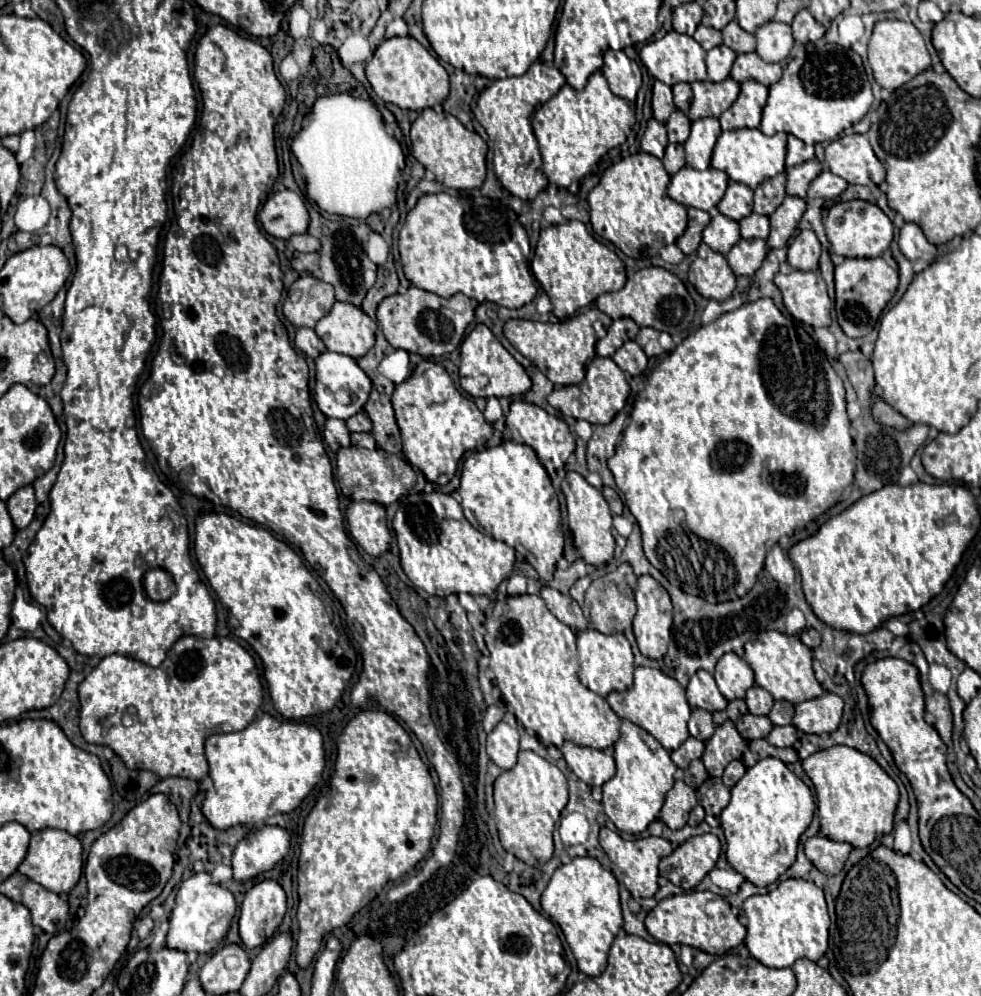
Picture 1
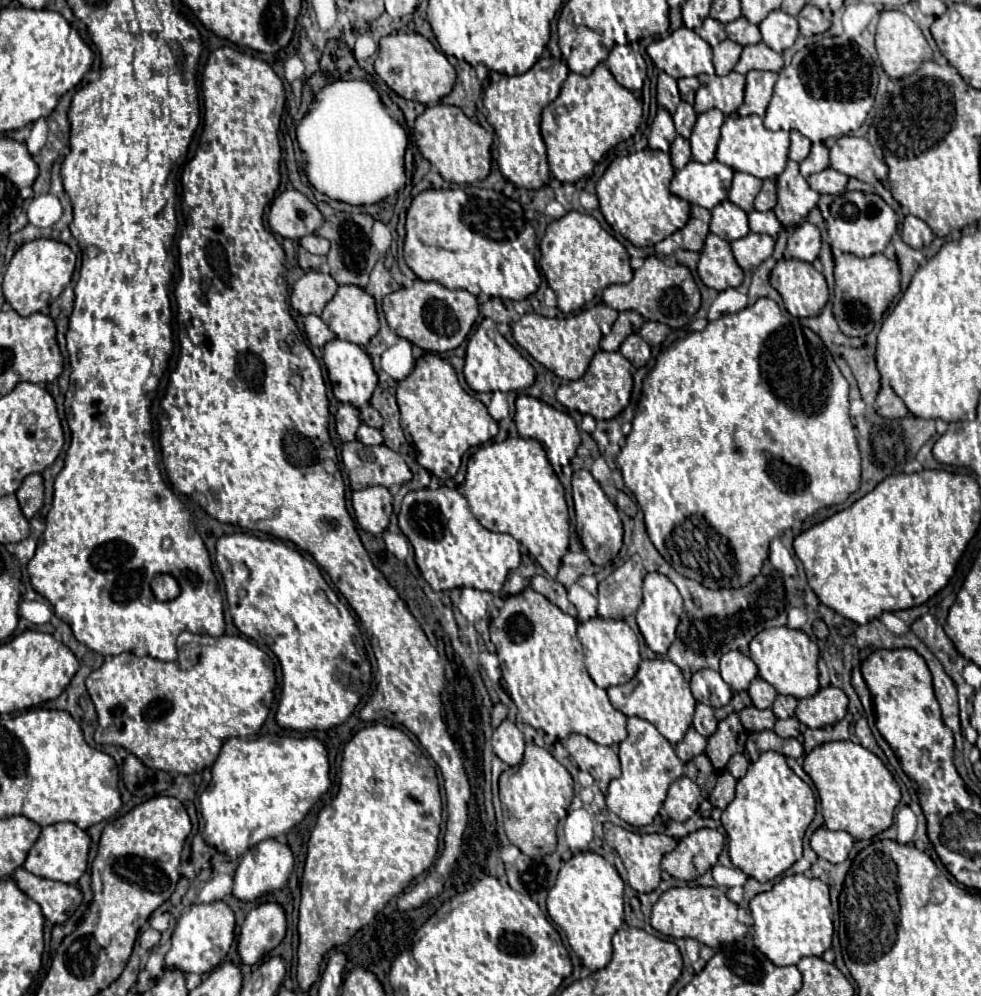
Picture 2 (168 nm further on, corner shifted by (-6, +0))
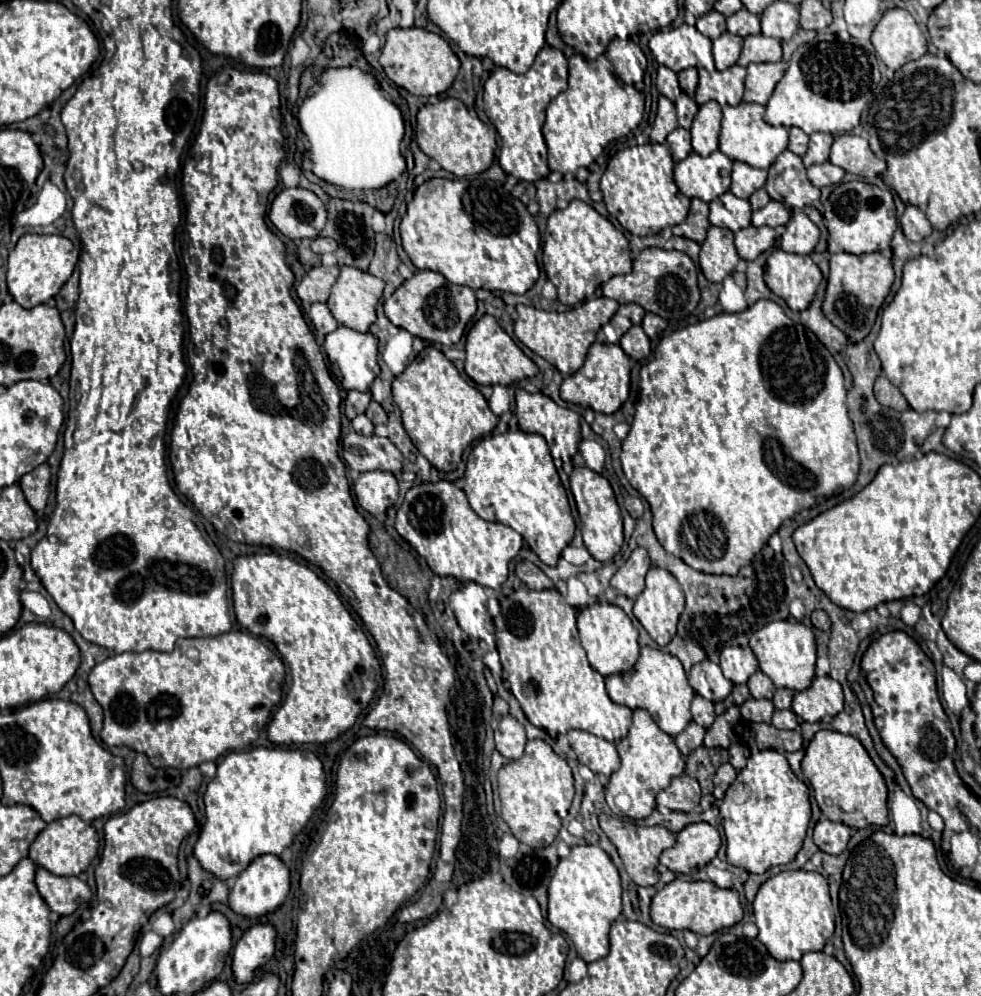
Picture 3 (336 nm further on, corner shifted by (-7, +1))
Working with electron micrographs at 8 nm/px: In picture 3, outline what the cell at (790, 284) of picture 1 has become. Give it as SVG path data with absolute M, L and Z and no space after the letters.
M775 250L767 260L765 280L793 312L803 312L813 302L823 274L811 256Z

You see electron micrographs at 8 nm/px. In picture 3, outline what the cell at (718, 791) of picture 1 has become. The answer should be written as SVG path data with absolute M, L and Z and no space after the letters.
M723 764L719 770L717 770L717 774L715 774L715 792L713 792L713 796L717 798L717 800L721 800L723 796L725 796L725 792L727 792L727 788L735 782L735 778L737 778L737 770L731 766L731 764Z

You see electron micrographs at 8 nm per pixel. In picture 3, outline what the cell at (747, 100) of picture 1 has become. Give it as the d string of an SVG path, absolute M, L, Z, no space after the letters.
M763 62L763 64L749 64L747 66L747 80L745 80L745 94L743 102L749 104L767 104L775 84L783 78L787 70L787 62Z

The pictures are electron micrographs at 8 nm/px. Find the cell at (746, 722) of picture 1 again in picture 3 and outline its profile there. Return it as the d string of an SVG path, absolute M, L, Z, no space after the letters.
M749 698L739 708L741 708L743 720L749 720L749 722L765 722L765 724L771 722L771 716L775 712L771 700L753 700L753 698Z

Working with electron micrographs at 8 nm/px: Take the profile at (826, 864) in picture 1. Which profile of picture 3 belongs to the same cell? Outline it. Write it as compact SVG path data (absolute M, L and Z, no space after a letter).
M825 818L817 822L815 832L813 832L813 840L815 840L817 848L827 854L833 854L833 856L841 854L847 848L849 836L851 836L849 826L837 824L837 822L831 822Z

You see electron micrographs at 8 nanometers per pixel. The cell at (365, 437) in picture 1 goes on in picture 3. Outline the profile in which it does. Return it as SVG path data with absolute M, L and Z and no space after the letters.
M359 414L351 424L353 424L355 432L359 432L363 436L373 436L373 422L365 414Z

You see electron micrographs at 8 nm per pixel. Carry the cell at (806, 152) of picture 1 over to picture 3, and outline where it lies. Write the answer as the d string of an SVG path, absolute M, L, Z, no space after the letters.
M791 128L789 130L789 150L795 152L797 156L803 156L807 152L807 144L809 144L809 136L801 130L801 128Z

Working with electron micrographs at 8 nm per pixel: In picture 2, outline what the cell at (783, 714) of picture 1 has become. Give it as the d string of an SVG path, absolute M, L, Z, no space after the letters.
M778 695L776 701L774 701L774 715L778 719L786 719L786 717L792 717L794 715L794 709L798 705L798 699L796 697L790 697L790 695Z

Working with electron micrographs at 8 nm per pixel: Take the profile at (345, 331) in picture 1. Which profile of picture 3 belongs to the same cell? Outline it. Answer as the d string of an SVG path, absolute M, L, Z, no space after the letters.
M345 266L331 290L327 308L341 326L367 332L377 320L375 306L383 294L383 286L383 280L369 272Z

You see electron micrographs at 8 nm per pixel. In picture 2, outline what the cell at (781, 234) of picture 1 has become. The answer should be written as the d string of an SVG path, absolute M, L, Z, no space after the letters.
M788 159L786 169L776 177L776 197L774 213L784 227L804 221L820 199L820 195L812 191L808 181L802 177L798 163L792 159Z

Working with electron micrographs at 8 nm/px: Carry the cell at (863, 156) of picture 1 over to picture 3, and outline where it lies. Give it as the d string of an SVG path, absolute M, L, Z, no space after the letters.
M841 134L839 138L835 138L829 162L841 166L849 174L863 178L881 176L887 170L887 164L871 152L869 142L855 134Z

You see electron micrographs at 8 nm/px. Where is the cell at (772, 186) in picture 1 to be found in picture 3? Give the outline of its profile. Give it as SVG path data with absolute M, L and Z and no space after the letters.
M761 188L761 190L757 190L751 198L749 198L749 204L751 204L751 208L753 210L759 210L759 208L763 208L763 206L767 206L769 204L769 194L765 192L765 188Z

